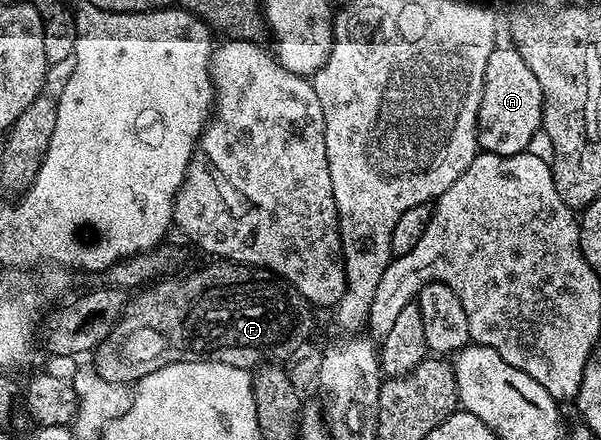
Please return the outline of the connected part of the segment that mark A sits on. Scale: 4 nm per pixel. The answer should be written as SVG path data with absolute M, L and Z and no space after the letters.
M498 47L490 55L490 63L486 65L478 122L480 149L485 153L503 157L523 153L527 150L530 139L534 139L534 135L541 132L543 119L542 87L538 87L534 71L526 67L526 59L518 55L516 48Z

